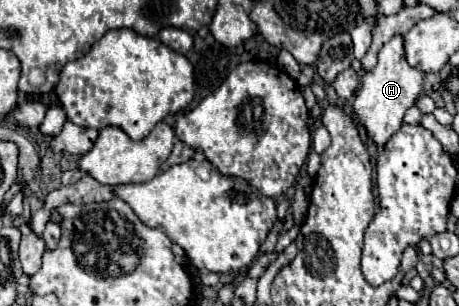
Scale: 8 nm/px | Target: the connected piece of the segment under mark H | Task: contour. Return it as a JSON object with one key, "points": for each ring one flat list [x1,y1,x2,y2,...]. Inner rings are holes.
{"points":[[394,36,378,52,378,64,374,66,374,70,364,74,362,84,356,90,356,96,352,102,352,110,356,112,360,124,366,128,368,138,372,138,378,148,382,148,400,130,404,112,414,104,414,100,422,92,422,82,424,82,422,72,408,66,408,62,404,60,402,36]]}

